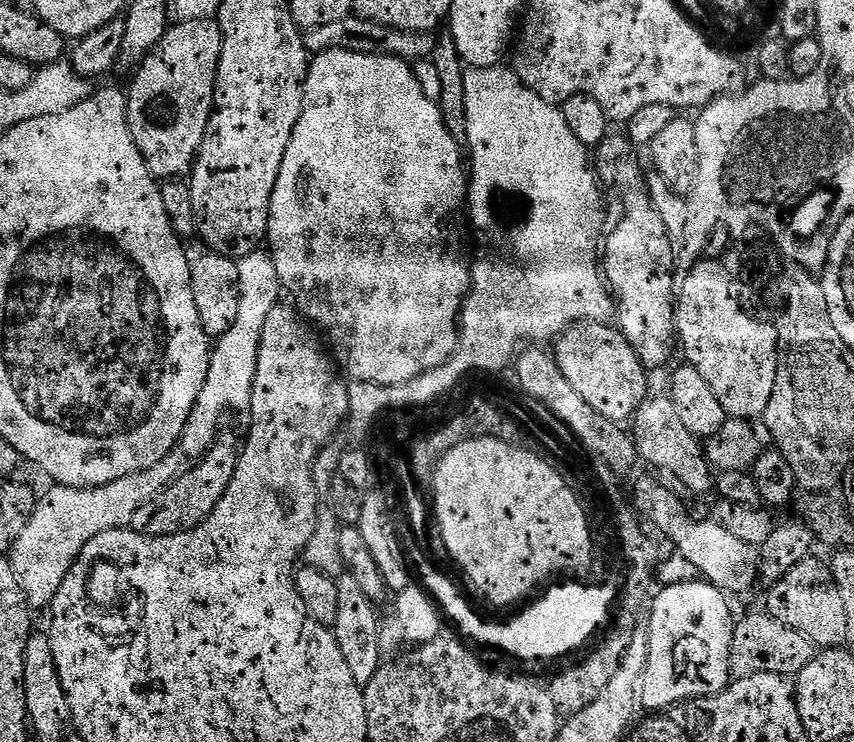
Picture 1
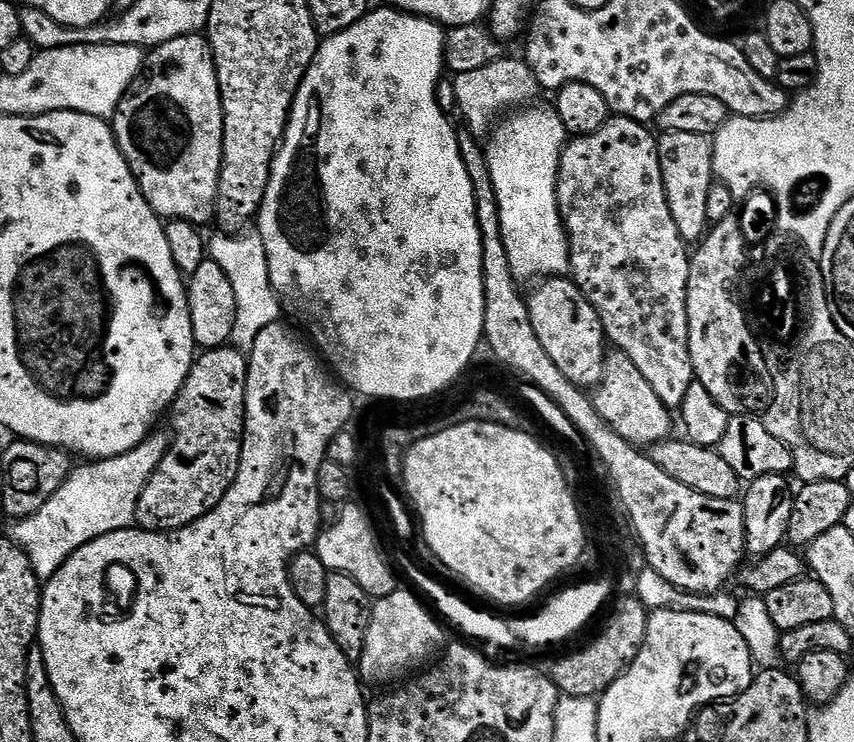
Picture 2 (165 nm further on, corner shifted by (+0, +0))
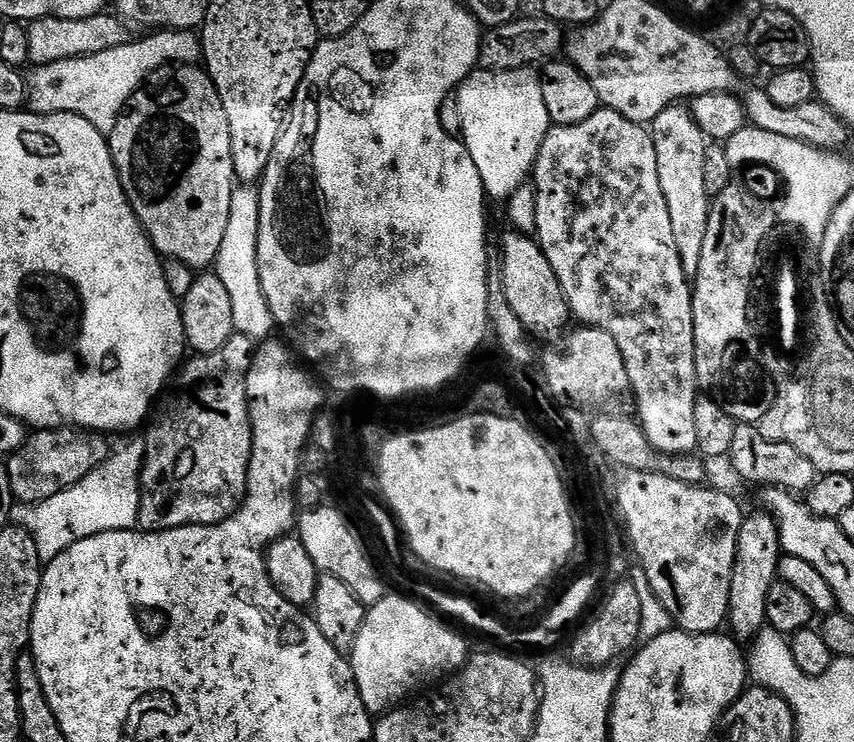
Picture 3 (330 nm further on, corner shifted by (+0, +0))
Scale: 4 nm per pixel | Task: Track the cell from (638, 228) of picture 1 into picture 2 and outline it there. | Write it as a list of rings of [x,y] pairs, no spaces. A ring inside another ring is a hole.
[[[613,115],[607,124],[589,136],[578,136],[569,139],[560,156],[560,169],[556,179],[556,201],[560,207],[560,223],[562,231],[568,236],[568,266],[571,279],[580,288],[585,301],[595,310],[604,327],[604,335],[610,341],[611,347],[617,352],[624,352],[634,366],[638,366],[642,378],[650,382],[654,394],[670,410],[678,410],[682,406],[682,398],[686,398],[686,390],[694,382],[692,359],[688,349],[688,322],[690,309],[688,306],[688,279],[690,278],[690,248],[684,243],[682,234],[678,234],[678,226],[674,226],[674,214],[670,214],[670,206],[666,198],[666,186],[662,166],[658,158],[658,140],[647,132],[645,125],[639,120],[631,120],[625,116]]]

